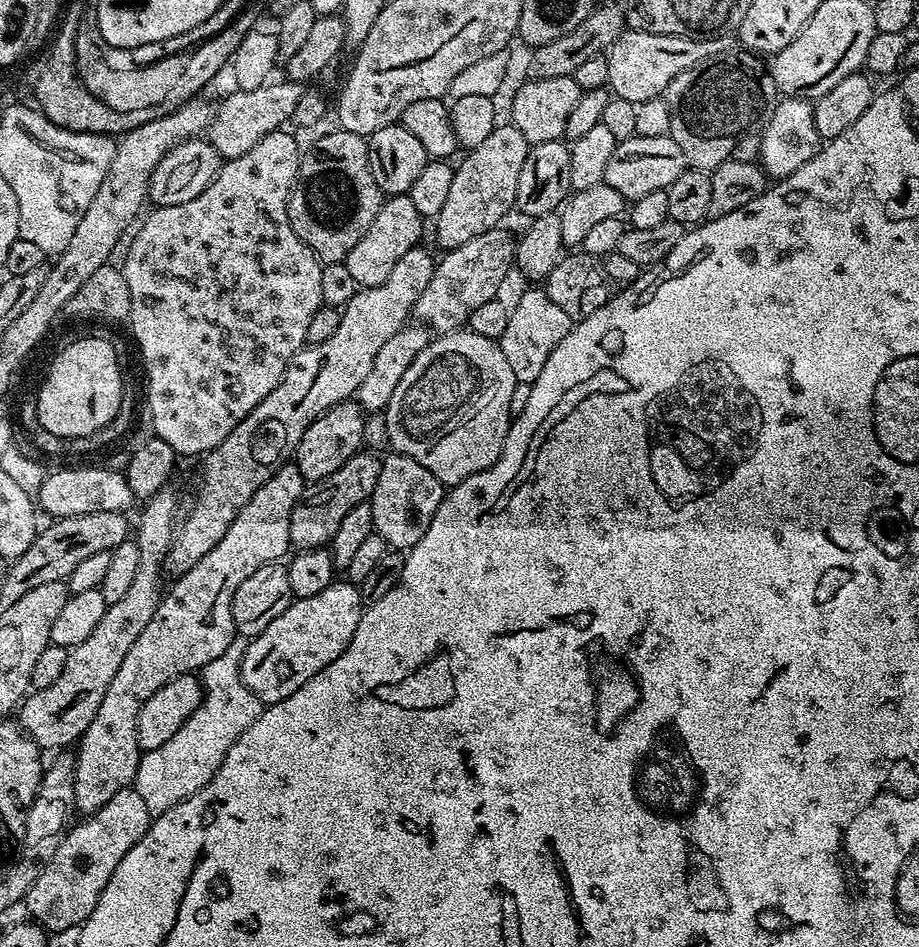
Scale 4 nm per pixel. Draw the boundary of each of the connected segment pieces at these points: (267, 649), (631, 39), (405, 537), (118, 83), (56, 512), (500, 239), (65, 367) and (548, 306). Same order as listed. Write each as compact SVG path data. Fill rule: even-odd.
M333 582L322 594L310 598L293 599L292 605L282 610L262 634L249 639L240 677L261 705L277 704L282 698L290 698L298 686L314 678L318 670L330 666L330 662L346 650L354 638L354 630L358 630L362 601L357 585L343 583Z
M626 30L606 53L610 66L608 88L614 93L615 99L635 105L655 96L664 96L670 82L674 82L678 74L702 62L702 58L718 54L725 46L725 41L720 38L693 38Z
M399 454L385 455L378 474L378 486L374 486L374 494L370 501L374 514L375 535L381 536L388 543L389 549L412 549L422 538L422 534L426 534L438 506L444 501L445 491L445 485L440 484L438 478L434 478L434 474L430 474L430 470L426 470L426 466L414 462L414 458Z
M76 52L77 69L84 84L106 106L116 110L146 110L150 106L158 106L182 82L182 74L188 69L188 56L167 56L153 64L138 64L131 71L111 72L104 68L104 60L99 59L100 52Z
M57 467L57 472L49 471L44 477L44 482L38 493L38 504L41 509L49 512L49 517L85 516L86 514L98 514L99 512L123 512L129 511L128 507L134 504L134 493L128 477L123 471L104 468L70 468Z
M501 226L499 228L491 228L490 230L486 230L486 234L478 234L478 238L470 238L470 242L462 242L462 246L447 249L447 251L443 253L444 257L442 255L439 257L434 274L430 278L430 282L426 282L426 290L422 290L420 292L420 297L418 297L416 300L414 316L419 323L427 326L433 333L436 334L454 332L463 329L465 325L467 325L468 316L470 314L474 314L474 310L478 310L478 306L482 306L482 302L490 302L491 300L497 299L499 292L496 291L499 290L500 283L507 278L508 271L513 271L514 261L516 258L516 240L514 239L514 236L511 236L511 234L507 232L506 229L507 227Z
M87 334L81 340L66 345L53 358L52 365L44 376L44 385L38 390L36 417L50 434L61 437L92 435L95 431L102 430L118 414L125 381L125 373L118 366L110 340Z
M532 286L529 292L524 292L517 298L516 305L513 303L510 308L510 322L506 322L506 330L498 341L502 354L506 354L506 363L510 365L510 370L514 370L517 384L533 384L536 381L538 374L542 374L546 366L546 358L550 358L550 354L554 354L554 346L558 346L558 342L562 342L562 338L570 334L573 323L570 314L560 309L543 287Z

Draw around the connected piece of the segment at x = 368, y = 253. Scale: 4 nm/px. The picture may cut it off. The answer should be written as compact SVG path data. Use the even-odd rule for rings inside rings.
M406 194L388 196L378 210L378 215L374 217L374 222L370 222L370 230L362 234L362 239L354 245L354 250L350 250L350 254L342 261L346 270L350 270L354 282L358 282L361 288L382 286L382 282L390 278L390 270L394 270L396 263L405 256L406 250L421 243L420 235L424 232L424 224L425 217L418 214L414 202L410 202Z

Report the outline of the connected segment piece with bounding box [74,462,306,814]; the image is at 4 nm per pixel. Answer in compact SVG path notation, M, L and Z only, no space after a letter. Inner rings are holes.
M295 463L282 465L260 487L258 494L254 494L254 498L250 498L250 502L246 502L246 506L238 510L234 522L230 522L230 530L222 534L218 546L214 546L214 550L210 550L210 554L206 554L206 558L202 558L202 562L198 562L189 572L179 573L175 577L176 585L161 595L160 604L154 610L154 618L150 618L146 630L138 634L126 658L122 658L122 666L118 666L118 674L114 674L114 682L110 682L110 690L106 690L106 698L102 698L102 706L94 722L90 722L90 726L78 741L80 752L75 753L74 798L81 813L96 812L106 806L106 802L110 802L110 798L114 798L118 790L129 787L135 781L142 755L136 737L136 719L140 707L150 698L150 694L154 694L154 690L166 686L166 682L174 678L203 669L204 665L214 662L218 654L223 654L226 646L230 646L230 642L238 634L232 613L234 590L238 590L238 586L242 586L242 582L246 582L246 578L250 578L254 570L283 561L289 555L288 548L290 549L292 544L290 518L294 514L294 506L303 498L305 491L306 481L303 474L296 469Z

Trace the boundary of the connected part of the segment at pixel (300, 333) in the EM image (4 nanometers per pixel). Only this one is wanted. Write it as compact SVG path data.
M288 130L266 134L266 138L262 138L262 142L254 146L254 150L246 150L246 154L233 160L224 160L214 182L210 182L210 186L206 186L206 190L202 190L198 198L190 198L190 202L182 202L182 206L153 207L152 213L148 217L145 215L135 229L136 237L128 248L128 257L122 263L126 286L130 286L130 314L126 324L127 327L132 327L131 339L138 349L139 359L144 359L144 368L148 371L146 399L150 404L155 439L166 442L166 446L173 448L181 457L200 458L213 452L227 438L230 430L234 430L234 426L238 426L242 418L249 416L254 406L258 406L262 398L266 398L266 394L270 394L270 390L274 390L278 382L282 382L294 354L305 347L310 318L314 318L316 311L324 304L322 262L313 254L310 246L306 246L306 242L302 242L302 238L294 234L294 226L290 226L288 200L300 178L301 155L302 147Z

